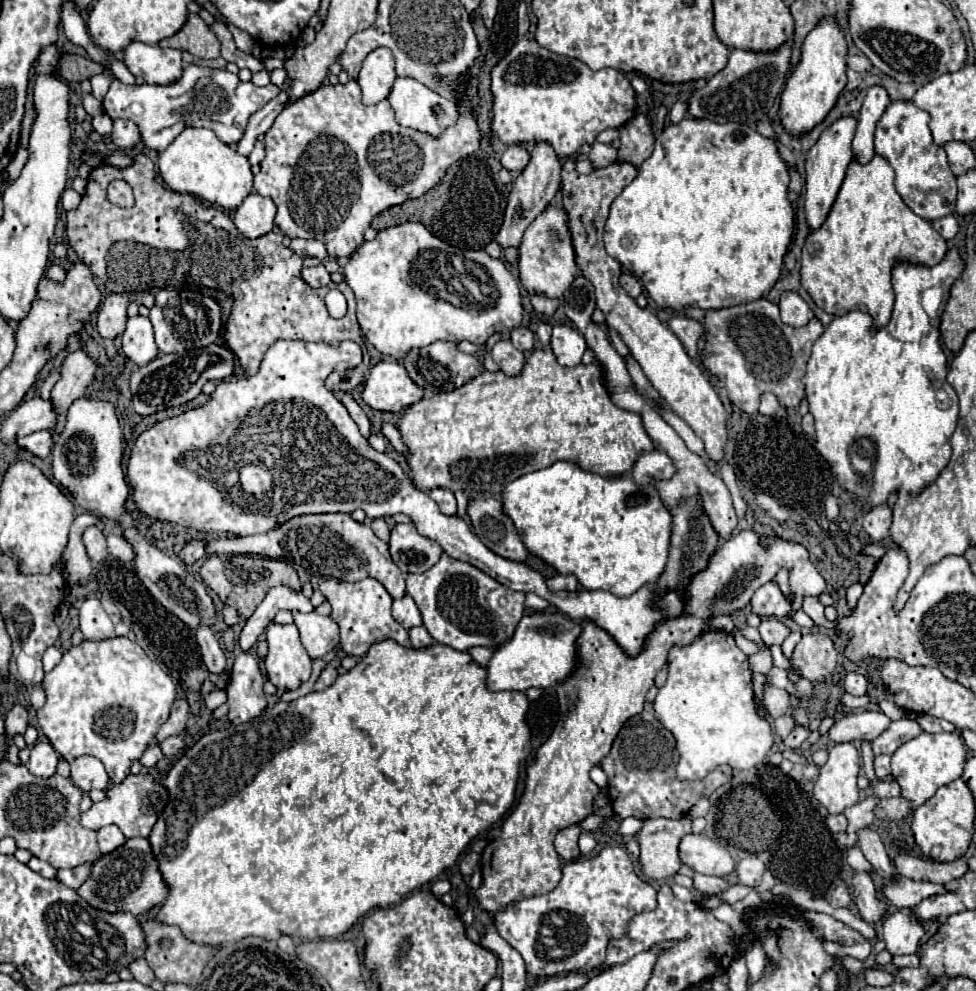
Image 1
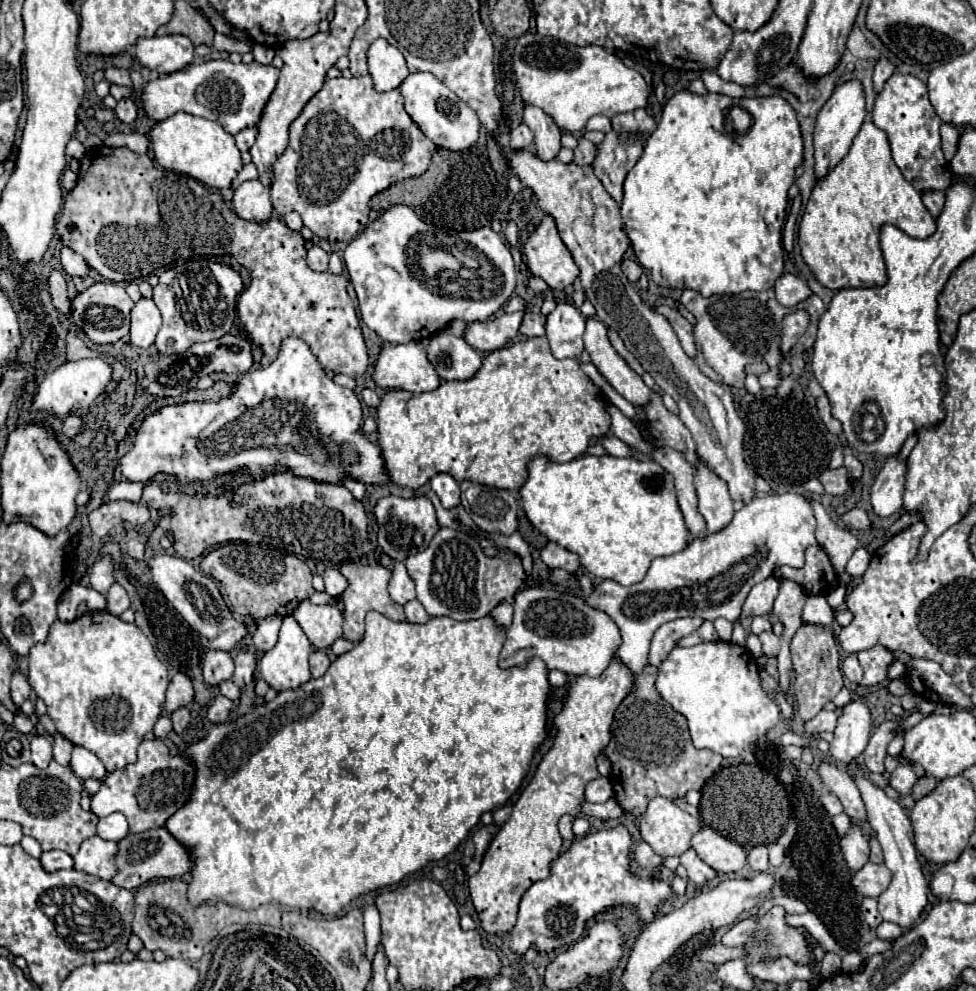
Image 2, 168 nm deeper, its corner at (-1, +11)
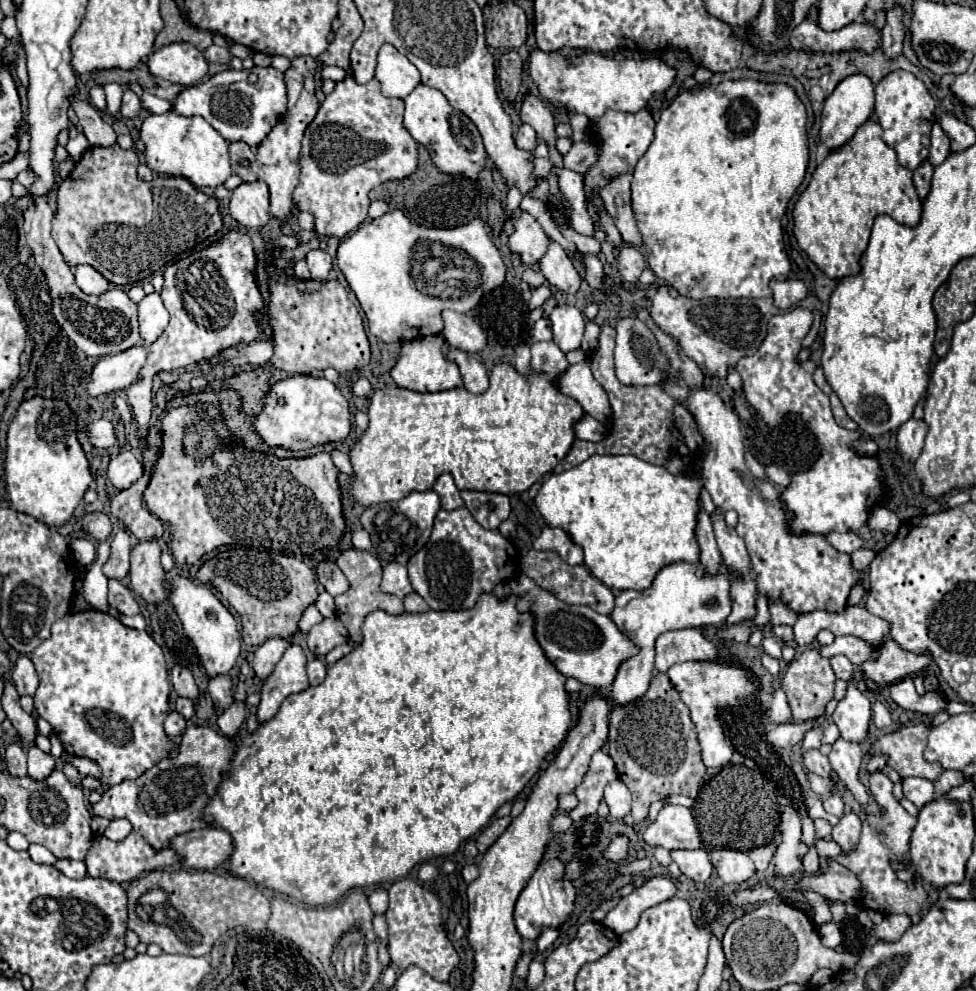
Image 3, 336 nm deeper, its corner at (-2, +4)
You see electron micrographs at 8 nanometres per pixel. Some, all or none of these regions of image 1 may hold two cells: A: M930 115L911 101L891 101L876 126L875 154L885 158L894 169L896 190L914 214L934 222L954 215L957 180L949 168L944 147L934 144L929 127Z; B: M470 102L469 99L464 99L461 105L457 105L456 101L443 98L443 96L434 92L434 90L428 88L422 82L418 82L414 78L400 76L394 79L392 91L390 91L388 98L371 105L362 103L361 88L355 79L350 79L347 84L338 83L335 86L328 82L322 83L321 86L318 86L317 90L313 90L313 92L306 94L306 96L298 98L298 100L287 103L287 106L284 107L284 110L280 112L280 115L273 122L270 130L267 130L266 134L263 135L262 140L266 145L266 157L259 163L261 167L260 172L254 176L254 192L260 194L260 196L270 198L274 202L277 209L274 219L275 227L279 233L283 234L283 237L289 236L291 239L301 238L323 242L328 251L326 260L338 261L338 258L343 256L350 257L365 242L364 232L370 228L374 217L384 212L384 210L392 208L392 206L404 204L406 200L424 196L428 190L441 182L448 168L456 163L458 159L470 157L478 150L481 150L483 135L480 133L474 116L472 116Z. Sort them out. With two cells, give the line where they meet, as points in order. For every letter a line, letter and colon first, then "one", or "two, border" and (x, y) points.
A: one
B: two, border (388, 99), (394, 118), (401, 125), (434, 136), (456, 120), (459, 105)

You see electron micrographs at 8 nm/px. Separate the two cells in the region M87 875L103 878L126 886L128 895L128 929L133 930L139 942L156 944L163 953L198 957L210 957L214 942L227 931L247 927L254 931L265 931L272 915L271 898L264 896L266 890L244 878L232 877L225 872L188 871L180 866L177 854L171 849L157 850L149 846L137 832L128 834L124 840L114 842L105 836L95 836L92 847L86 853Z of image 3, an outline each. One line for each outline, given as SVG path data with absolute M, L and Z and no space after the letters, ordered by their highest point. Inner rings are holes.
M137 832L128 834L124 840L114 842L105 836L95 836L92 847L86 853L87 875L92 878L103 878L126 886L132 880L141 878L143 874L158 869L174 870L180 866L177 854L171 849L157 850L149 846Z
M181 867L174 870L158 869L149 871L141 878L126 885L128 895L128 929L133 930L139 942L156 944L163 953L198 957L210 957L214 942L227 931L247 927L254 931L265 931L272 915L271 898L264 896L266 890L244 878L232 877L225 872L188 871Z

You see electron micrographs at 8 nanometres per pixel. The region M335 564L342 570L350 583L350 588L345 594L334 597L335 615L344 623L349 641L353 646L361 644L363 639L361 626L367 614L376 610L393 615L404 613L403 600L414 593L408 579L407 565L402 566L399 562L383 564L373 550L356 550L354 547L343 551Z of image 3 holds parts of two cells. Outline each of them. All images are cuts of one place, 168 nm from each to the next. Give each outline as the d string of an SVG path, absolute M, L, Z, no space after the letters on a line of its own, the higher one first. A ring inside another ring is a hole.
M351 547L340 554L335 564L342 570L348 583L350 583L350 588L345 594L334 597L335 615L344 623L345 629L348 631L349 641L353 646L361 644L363 639L361 626L367 614L376 610L382 610L387 614L393 615L404 613L405 608L400 598L390 594L383 594L380 591L384 564L381 563L381 560L373 550L363 551Z
M399 562L385 563L383 577L380 583L380 591L404 600L414 593L411 582L408 579L407 565L402 566Z

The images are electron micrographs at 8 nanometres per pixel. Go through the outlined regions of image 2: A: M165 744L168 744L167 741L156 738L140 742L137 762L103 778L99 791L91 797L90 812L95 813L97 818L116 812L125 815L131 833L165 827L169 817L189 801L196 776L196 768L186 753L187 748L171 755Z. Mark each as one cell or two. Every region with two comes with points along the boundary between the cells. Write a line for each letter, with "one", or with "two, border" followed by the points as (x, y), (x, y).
A: one

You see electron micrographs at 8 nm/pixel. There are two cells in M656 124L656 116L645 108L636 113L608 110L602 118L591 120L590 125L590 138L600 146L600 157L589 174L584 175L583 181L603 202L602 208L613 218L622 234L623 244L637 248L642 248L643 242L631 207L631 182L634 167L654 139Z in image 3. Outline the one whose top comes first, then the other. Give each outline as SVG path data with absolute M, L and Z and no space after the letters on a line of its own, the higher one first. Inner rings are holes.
M646 108L636 113L608 110L602 118L591 120L590 138L600 146L600 157L589 174L584 175L585 184L596 192L608 180L620 174L633 173L638 160L648 151L654 139L656 124L656 116Z
M633 173L620 174L600 186L597 197L603 202L603 209L613 218L622 234L623 244L642 248L643 242L631 207L631 182Z

